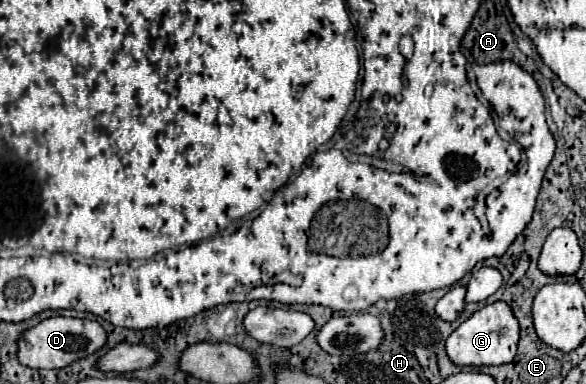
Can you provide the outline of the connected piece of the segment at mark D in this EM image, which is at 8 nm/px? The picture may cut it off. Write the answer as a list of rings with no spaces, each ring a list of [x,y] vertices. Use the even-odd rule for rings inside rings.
[[[53,316],[37,324],[35,328],[23,332],[19,338],[19,362],[29,368],[65,368],[81,358],[87,358],[103,348],[107,342],[107,332],[97,320],[89,318],[65,318],[65,316]]]

